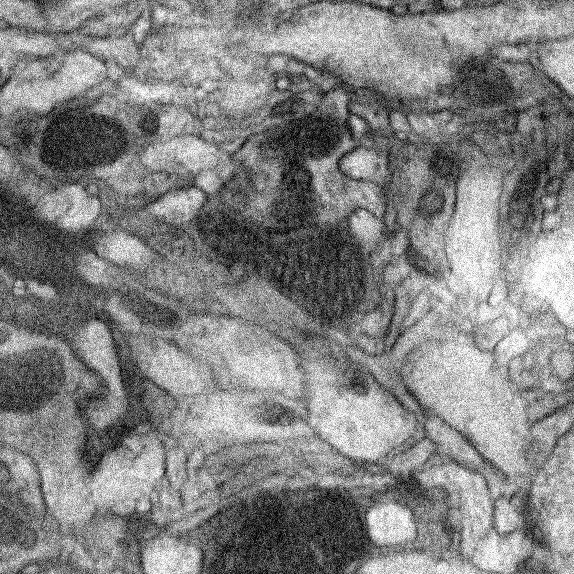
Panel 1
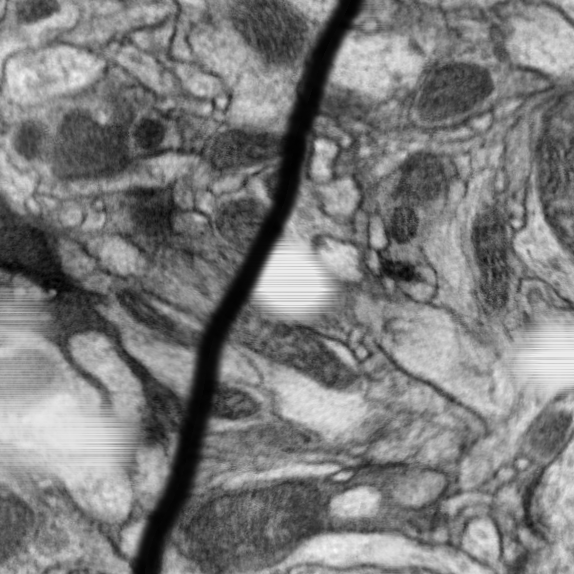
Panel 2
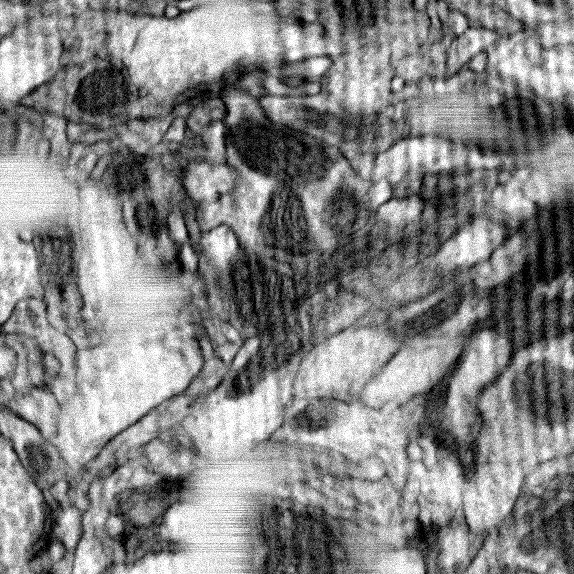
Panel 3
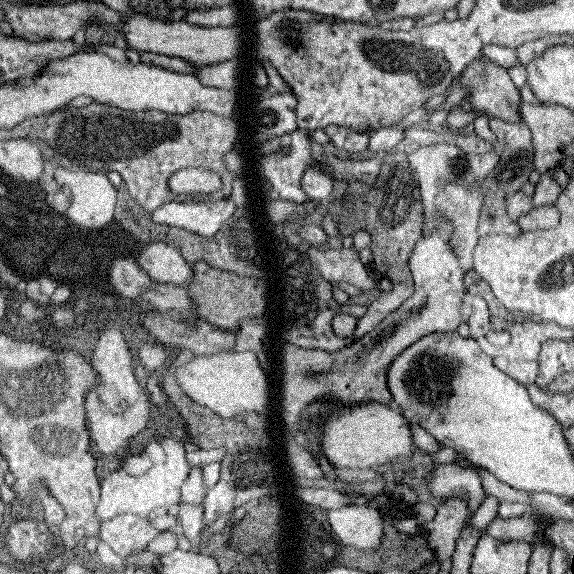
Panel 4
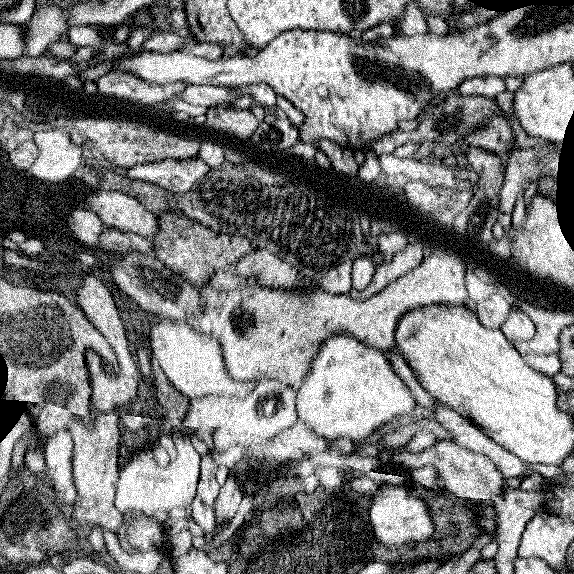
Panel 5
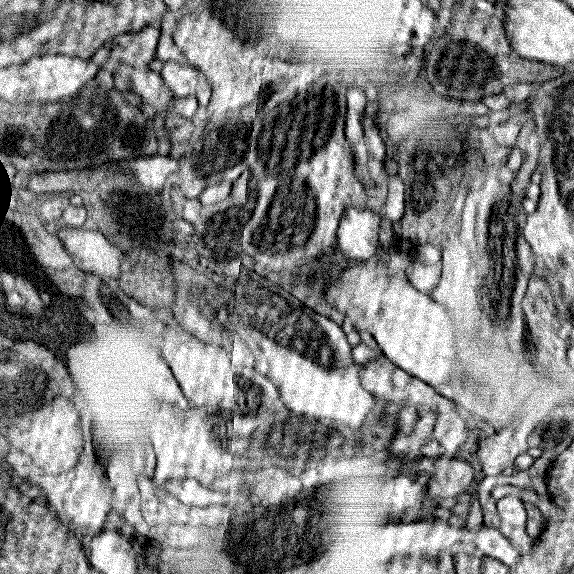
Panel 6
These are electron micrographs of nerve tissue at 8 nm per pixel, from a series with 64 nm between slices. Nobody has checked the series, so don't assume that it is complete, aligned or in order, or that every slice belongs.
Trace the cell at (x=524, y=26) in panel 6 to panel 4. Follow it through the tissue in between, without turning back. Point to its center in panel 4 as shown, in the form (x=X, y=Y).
(x=565, y=77)

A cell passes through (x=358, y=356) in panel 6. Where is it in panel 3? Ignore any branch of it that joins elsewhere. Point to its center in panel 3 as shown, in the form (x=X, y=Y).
(x=212, y=370)

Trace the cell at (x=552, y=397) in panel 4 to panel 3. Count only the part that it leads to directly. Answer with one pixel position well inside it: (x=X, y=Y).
(x=40, y=460)

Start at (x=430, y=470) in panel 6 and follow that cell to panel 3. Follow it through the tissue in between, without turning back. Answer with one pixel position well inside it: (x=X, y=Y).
(x=141, y=511)

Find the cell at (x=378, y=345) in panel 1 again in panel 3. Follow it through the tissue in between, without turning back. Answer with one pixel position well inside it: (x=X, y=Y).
(x=226, y=353)

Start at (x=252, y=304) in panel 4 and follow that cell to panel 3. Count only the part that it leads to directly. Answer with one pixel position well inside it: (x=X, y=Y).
(x=398, y=275)

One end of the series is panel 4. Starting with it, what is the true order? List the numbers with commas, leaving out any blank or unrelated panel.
4, 5, 1, 3, 2, 6

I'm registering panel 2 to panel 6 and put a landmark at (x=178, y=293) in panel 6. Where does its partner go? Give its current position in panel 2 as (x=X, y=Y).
(x=209, y=291)

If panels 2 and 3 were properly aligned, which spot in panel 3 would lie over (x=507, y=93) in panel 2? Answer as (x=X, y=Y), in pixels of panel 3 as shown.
(x=58, y=107)

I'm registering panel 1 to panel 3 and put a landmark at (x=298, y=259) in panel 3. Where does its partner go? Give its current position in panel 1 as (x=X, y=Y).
(x=279, y=237)

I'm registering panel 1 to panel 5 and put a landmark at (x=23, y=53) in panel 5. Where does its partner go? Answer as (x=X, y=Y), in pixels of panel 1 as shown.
(x=61, y=29)

